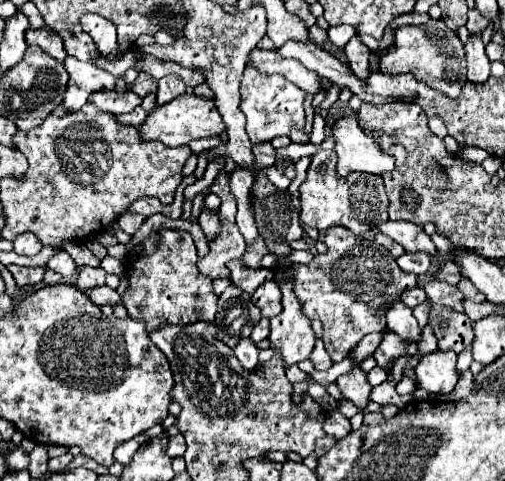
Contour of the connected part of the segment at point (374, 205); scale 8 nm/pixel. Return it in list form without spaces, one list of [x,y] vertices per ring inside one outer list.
[[[320,150],[313,155],[307,179],[301,185],[301,221],[319,231],[327,231],[333,225],[341,225],[355,235],[365,235],[373,227],[385,223],[389,199],[379,175],[353,173],[341,179],[336,171],[337,155],[334,150]]]

